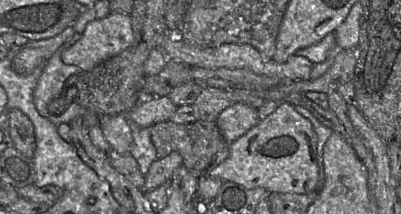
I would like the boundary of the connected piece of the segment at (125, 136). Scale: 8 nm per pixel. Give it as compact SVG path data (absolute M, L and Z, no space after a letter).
M126 115L100 117L100 126L113 154L129 154L133 146L130 123Z

